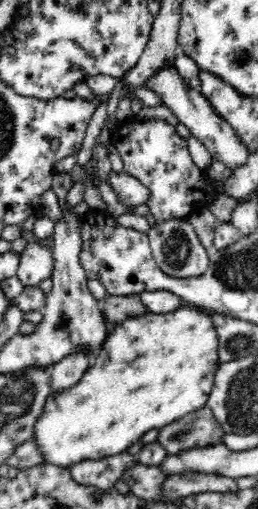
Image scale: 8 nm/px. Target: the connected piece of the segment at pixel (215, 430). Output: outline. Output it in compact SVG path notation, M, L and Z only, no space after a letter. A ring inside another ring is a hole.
M207 407L195 411L158 430L157 443L160 443L168 454L180 451L221 444L225 435L212 411Z

